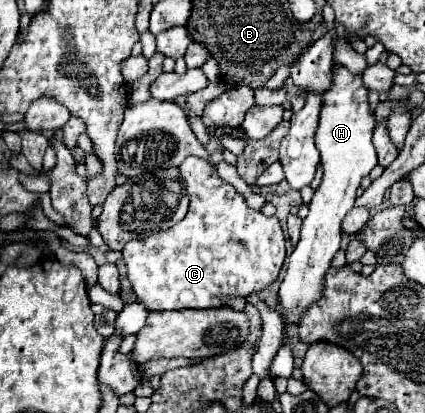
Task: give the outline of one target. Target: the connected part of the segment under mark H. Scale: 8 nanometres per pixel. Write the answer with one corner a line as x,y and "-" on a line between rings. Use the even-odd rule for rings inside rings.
333,64
331,86
323,94
323,108
315,132
315,146
321,154
321,166
323,166
323,182
309,204
309,214
303,220
301,228
301,240
295,246
293,254
289,256
287,274
281,282
279,314
285,322
285,332
283,332
283,346
271,362
273,376
289,378
293,372
293,354
287,344
287,332
297,328
301,312
305,312
313,302
317,302
323,288
323,274
329,270
335,252
341,248
341,222
355,204
357,198
355,192
361,184
361,178
367,176
377,164
377,152
371,144
375,114
369,106
367,94
369,90
363,86
361,74
353,74
345,66

